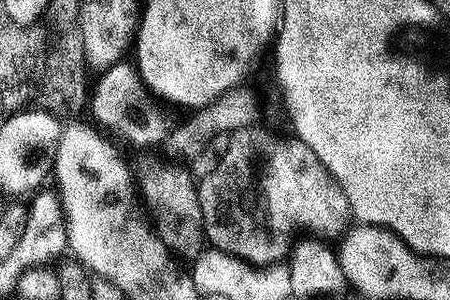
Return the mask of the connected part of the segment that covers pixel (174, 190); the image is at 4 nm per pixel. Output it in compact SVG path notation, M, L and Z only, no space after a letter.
M152 153L152 163L144 163L142 172L139 175L137 172L136 187L141 198L143 195L147 205L150 206L149 218L152 220L154 232L160 237L160 241L171 256L179 260L180 258L187 261L195 260L207 246L206 222L200 209L195 180L190 180L189 173L180 164L168 164L161 154Z

